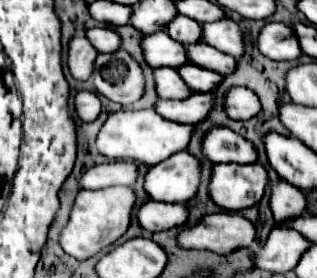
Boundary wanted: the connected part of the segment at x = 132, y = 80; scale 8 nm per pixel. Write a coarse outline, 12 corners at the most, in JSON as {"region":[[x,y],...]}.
{"region":[[127,50],[99,54],[93,84],[129,106],[145,94],[143,68]]}

